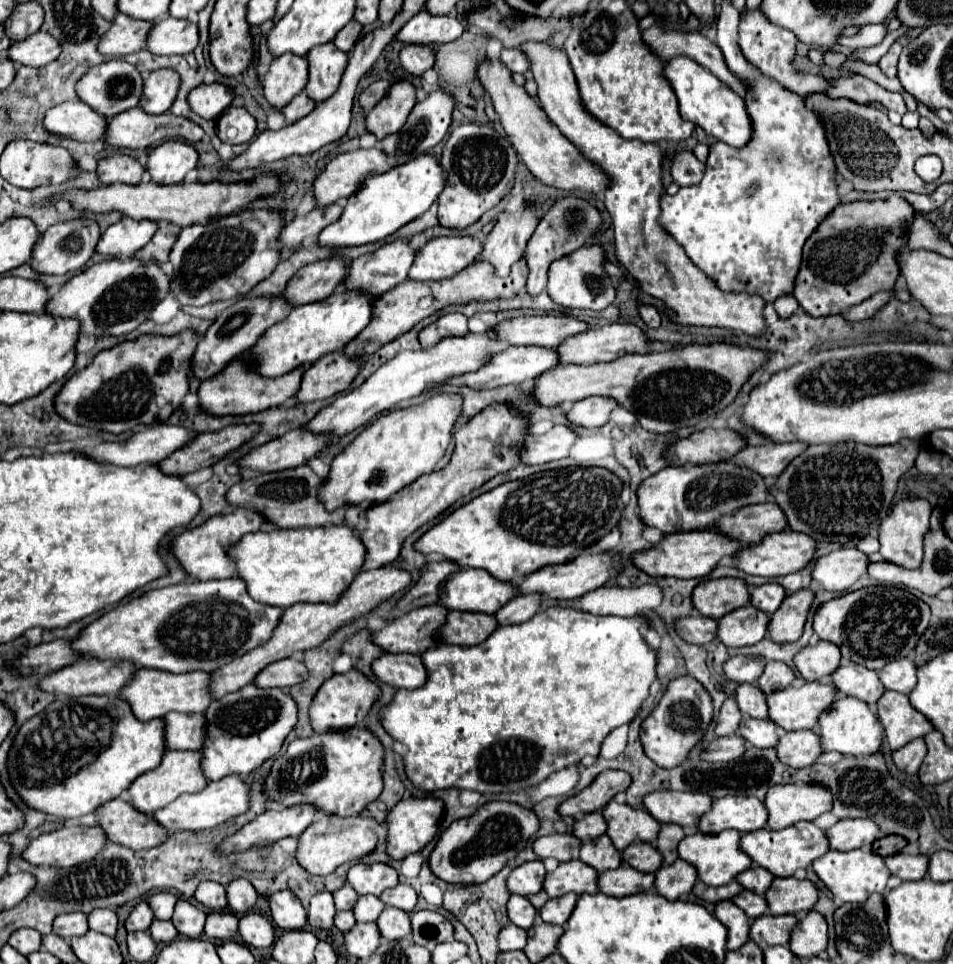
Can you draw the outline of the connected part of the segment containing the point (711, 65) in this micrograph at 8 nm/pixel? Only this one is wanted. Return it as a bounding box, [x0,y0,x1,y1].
[643,27,745,97]

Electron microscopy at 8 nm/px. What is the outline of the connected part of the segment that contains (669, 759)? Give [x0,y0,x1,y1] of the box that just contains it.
[641,675,713,769]

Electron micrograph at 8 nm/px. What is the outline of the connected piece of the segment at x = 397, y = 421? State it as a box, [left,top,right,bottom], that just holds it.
[317,393,461,511]

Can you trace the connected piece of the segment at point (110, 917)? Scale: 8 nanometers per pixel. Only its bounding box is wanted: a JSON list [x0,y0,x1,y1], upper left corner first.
[89,909,117,937]

